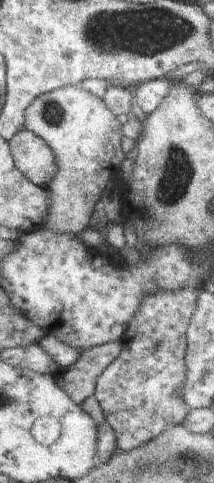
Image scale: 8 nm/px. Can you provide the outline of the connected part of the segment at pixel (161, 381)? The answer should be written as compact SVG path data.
M185 287L173 291L157 291L145 295L138 313L133 317L128 329L120 338L122 346L119 356L101 373L96 380L94 397L104 412L106 423L113 429L116 446L129 452L153 440L173 425L183 424L189 405L181 398L181 388L185 384L186 330L196 309L197 289Z

